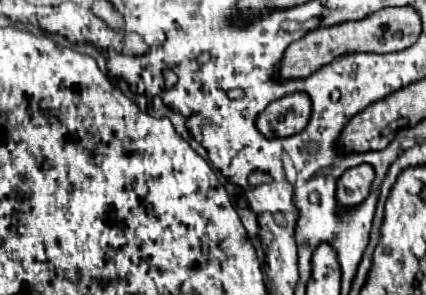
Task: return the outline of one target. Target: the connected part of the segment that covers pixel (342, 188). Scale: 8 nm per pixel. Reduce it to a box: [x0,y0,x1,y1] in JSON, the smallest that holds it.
[336,164,374,212]

